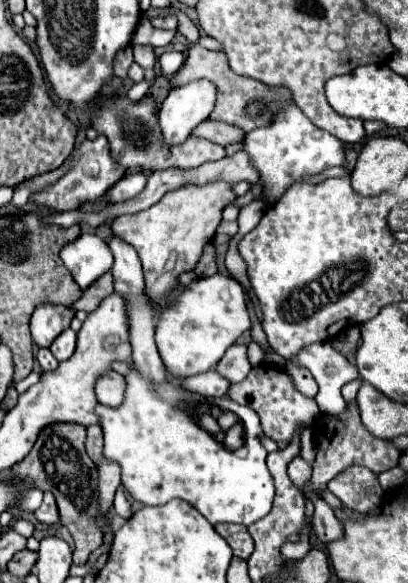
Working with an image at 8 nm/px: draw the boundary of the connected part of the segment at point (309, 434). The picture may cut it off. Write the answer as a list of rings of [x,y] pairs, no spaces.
[[[306,428],[306,430],[302,432],[300,444],[302,444],[300,456],[302,456],[308,464],[312,464],[314,458],[316,458],[316,442],[314,442],[314,430],[312,430],[312,428]]]

